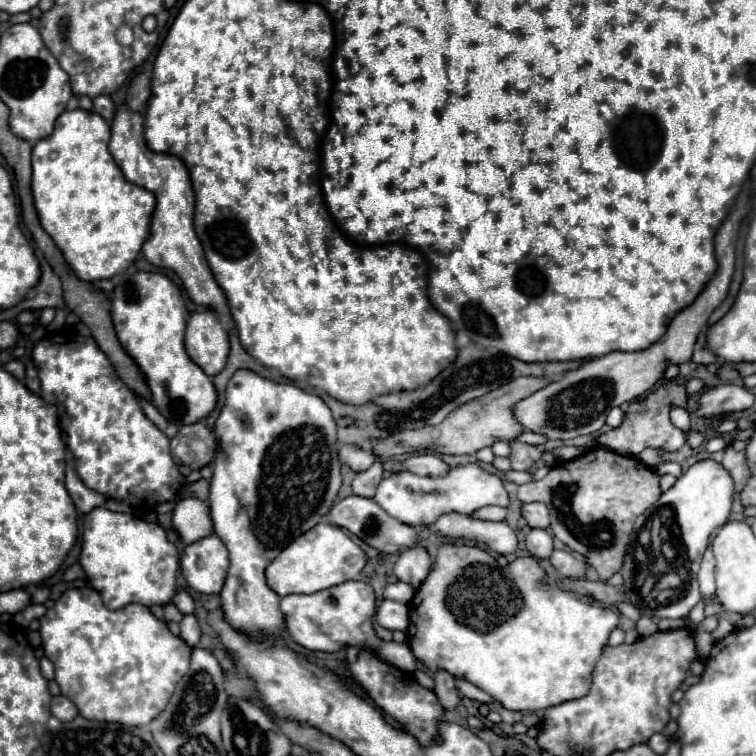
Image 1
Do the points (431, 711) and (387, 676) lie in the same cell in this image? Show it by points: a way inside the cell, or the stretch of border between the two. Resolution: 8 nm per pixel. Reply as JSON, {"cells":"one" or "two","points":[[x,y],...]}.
{"cells":"one","points":[[422,708]]}

